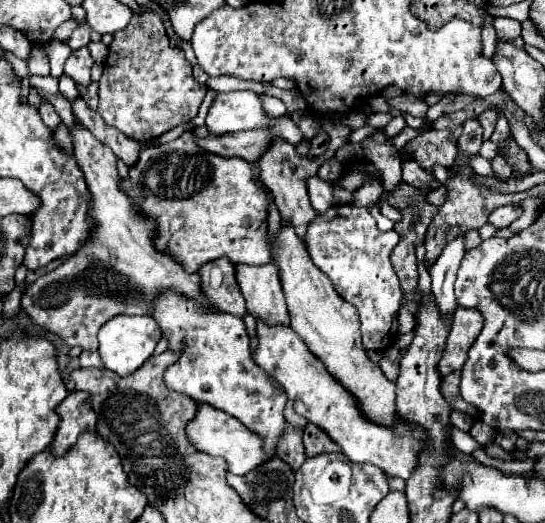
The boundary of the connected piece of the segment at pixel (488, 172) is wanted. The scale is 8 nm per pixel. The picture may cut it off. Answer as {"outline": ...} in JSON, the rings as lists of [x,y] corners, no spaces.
{"outline":[[[476,155],[476,157],[472,157],[472,159],[470,159],[470,167],[472,167],[472,171],[474,171],[474,173],[478,173],[478,175],[482,175],[482,177],[494,177],[494,179],[498,179],[498,181],[506,181],[506,179],[496,177],[496,175],[494,175],[494,171],[492,171],[492,167],[490,167],[490,161],[482,159],[480,155]]]}

